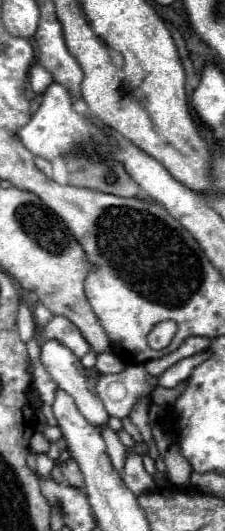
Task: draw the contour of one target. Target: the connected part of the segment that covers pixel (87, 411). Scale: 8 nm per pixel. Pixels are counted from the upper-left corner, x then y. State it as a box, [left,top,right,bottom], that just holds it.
[40,340,110,430]

